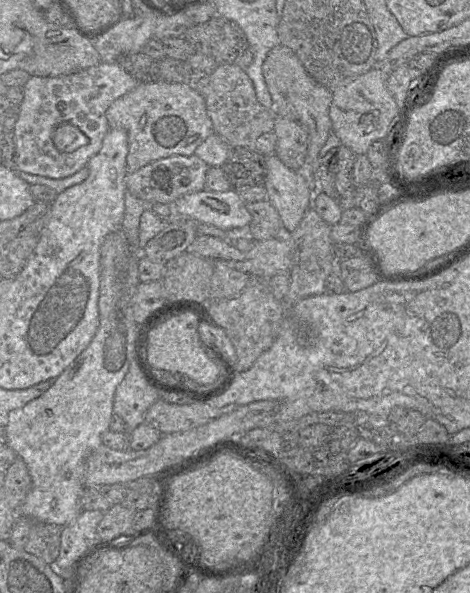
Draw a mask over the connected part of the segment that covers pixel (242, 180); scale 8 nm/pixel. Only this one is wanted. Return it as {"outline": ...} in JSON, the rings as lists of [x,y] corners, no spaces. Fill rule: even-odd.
{"outline":[[[232,148],[221,168],[231,189],[264,185],[267,175],[265,156],[249,148]]]}

